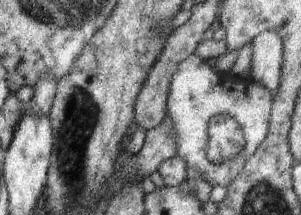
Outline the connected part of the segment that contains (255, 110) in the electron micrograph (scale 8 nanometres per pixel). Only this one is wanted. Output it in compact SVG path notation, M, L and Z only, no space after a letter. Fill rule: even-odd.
M196 54L188 56L172 76L168 99L168 118L173 123L172 140L176 140L176 156L184 159L188 167L202 172L204 180L212 186L227 188L266 138L272 102L273 95L262 84L232 72L216 72ZM221 115L237 121L244 134L245 146L236 158L214 164L207 157L208 126L212 118Z

